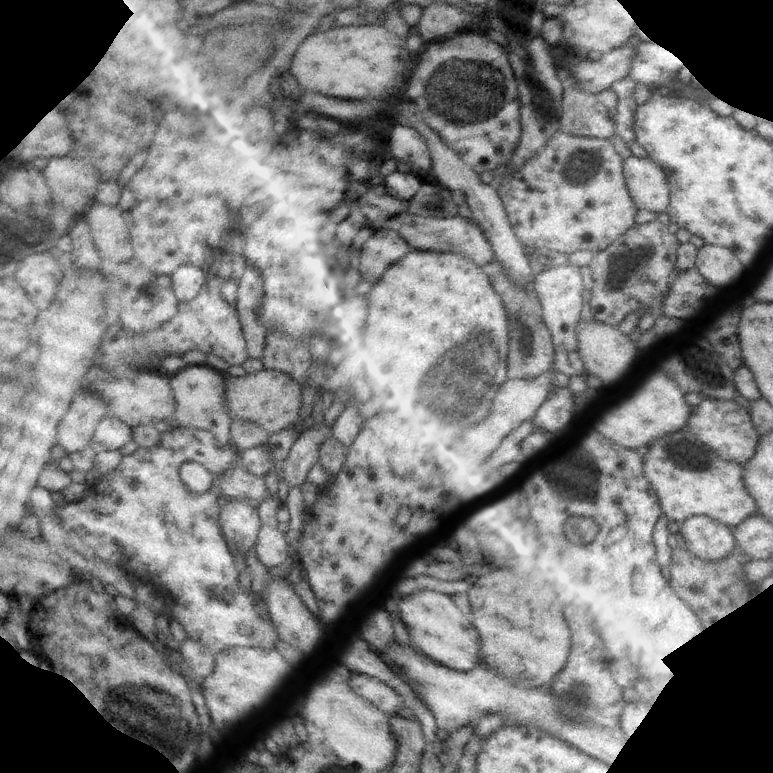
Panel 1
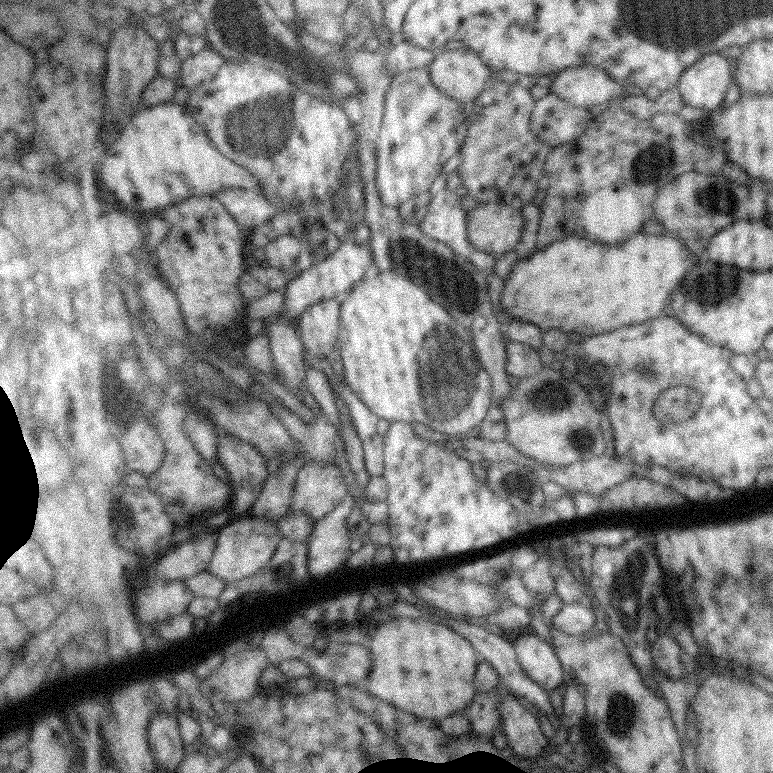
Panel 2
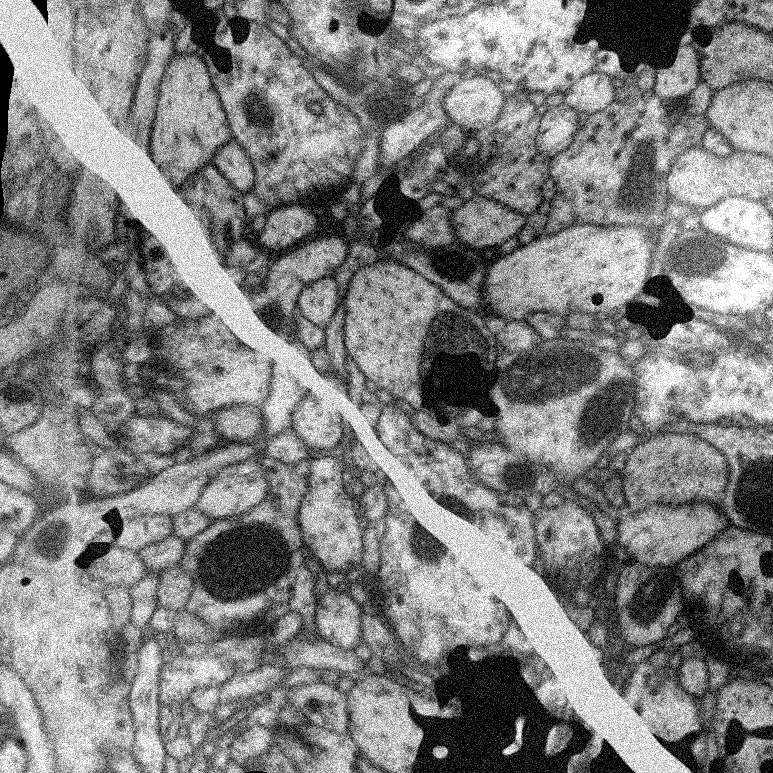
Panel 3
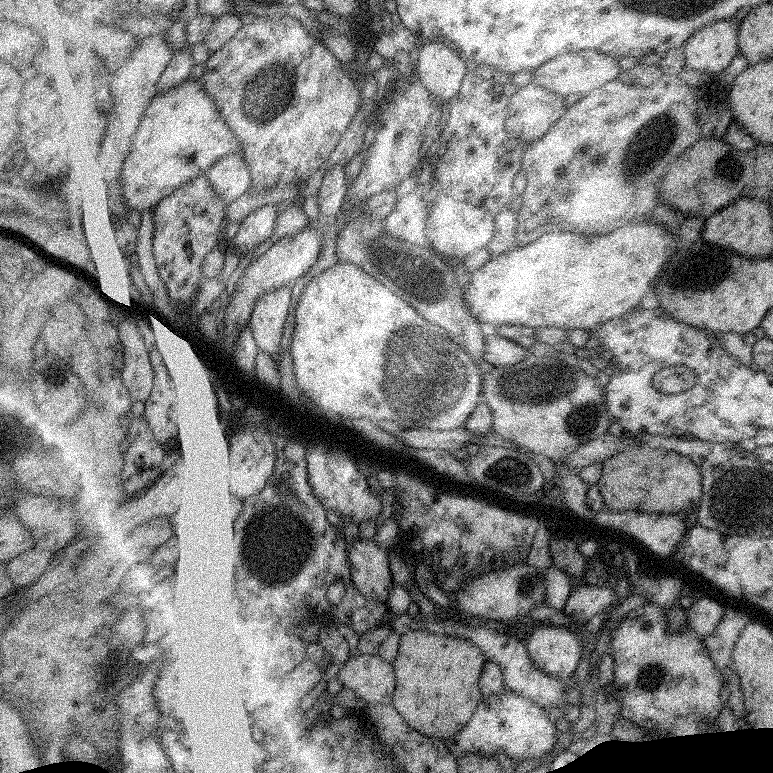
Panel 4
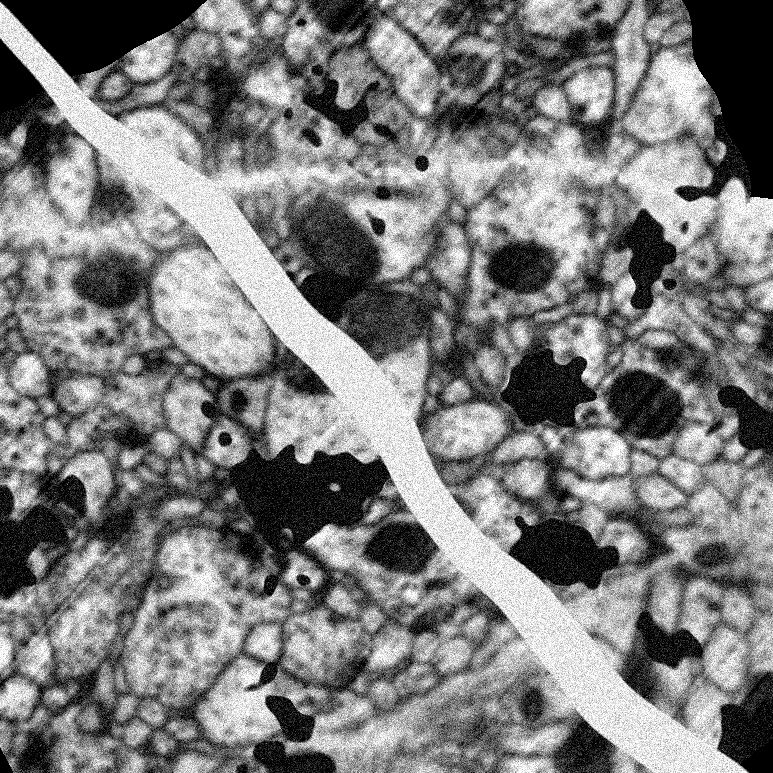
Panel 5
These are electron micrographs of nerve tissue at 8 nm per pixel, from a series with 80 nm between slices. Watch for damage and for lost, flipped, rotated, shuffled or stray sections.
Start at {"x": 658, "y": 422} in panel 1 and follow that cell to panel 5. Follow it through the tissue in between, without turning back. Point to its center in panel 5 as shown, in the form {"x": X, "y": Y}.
{"x": 196, "y": 297}

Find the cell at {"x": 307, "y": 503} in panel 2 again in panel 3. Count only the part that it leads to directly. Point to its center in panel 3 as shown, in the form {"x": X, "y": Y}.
{"x": 320, "y": 421}

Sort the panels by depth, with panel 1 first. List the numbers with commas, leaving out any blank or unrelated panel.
1, 2, 4, 3, 5

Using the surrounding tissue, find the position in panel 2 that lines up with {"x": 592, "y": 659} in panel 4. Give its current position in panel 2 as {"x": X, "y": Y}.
{"x": 573, "y": 679}

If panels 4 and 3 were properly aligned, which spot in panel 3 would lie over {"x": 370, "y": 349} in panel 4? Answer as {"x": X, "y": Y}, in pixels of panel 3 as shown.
{"x": 408, "y": 329}

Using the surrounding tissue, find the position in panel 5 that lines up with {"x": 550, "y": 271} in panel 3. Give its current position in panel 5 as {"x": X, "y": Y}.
{"x": 206, "y": 319}

